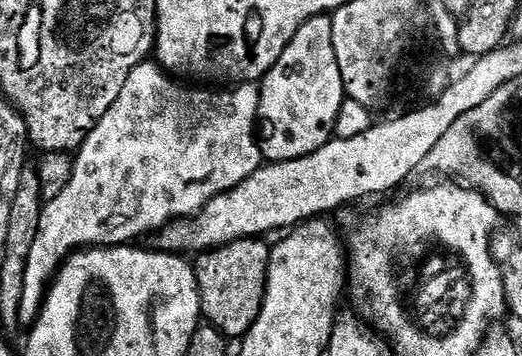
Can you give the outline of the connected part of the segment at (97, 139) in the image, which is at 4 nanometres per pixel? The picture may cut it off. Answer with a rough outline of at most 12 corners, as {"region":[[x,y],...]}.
{"region":[[153,60],[43,204],[30,327],[67,257],[195,217],[262,168],[257,84]]}

